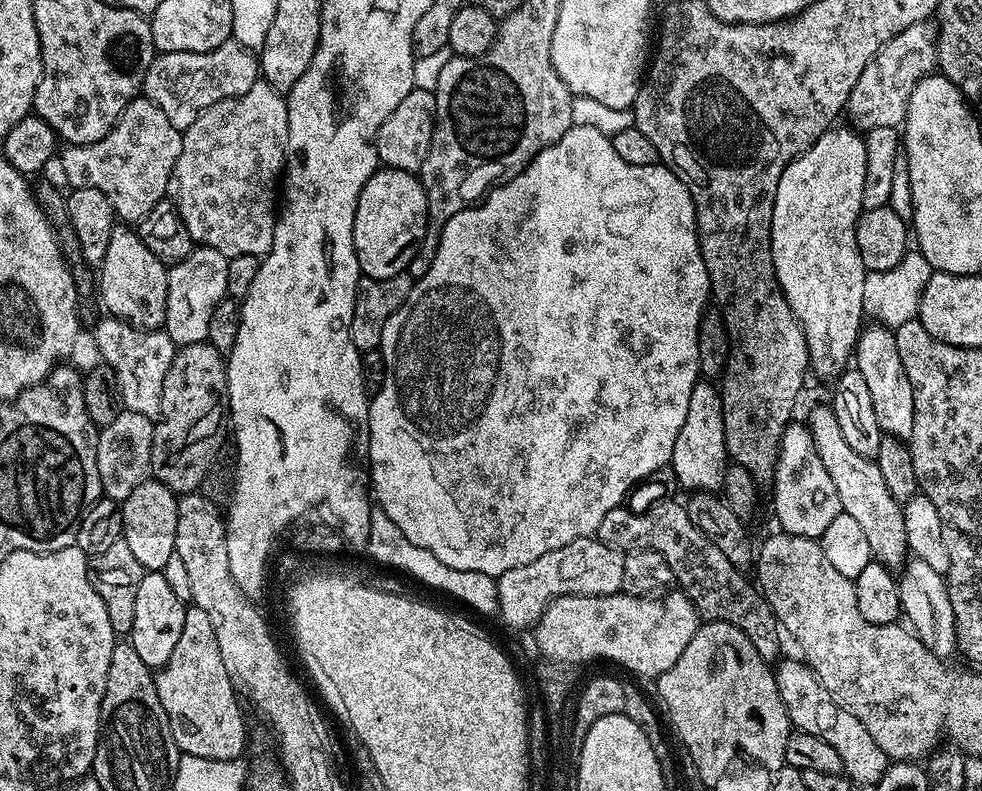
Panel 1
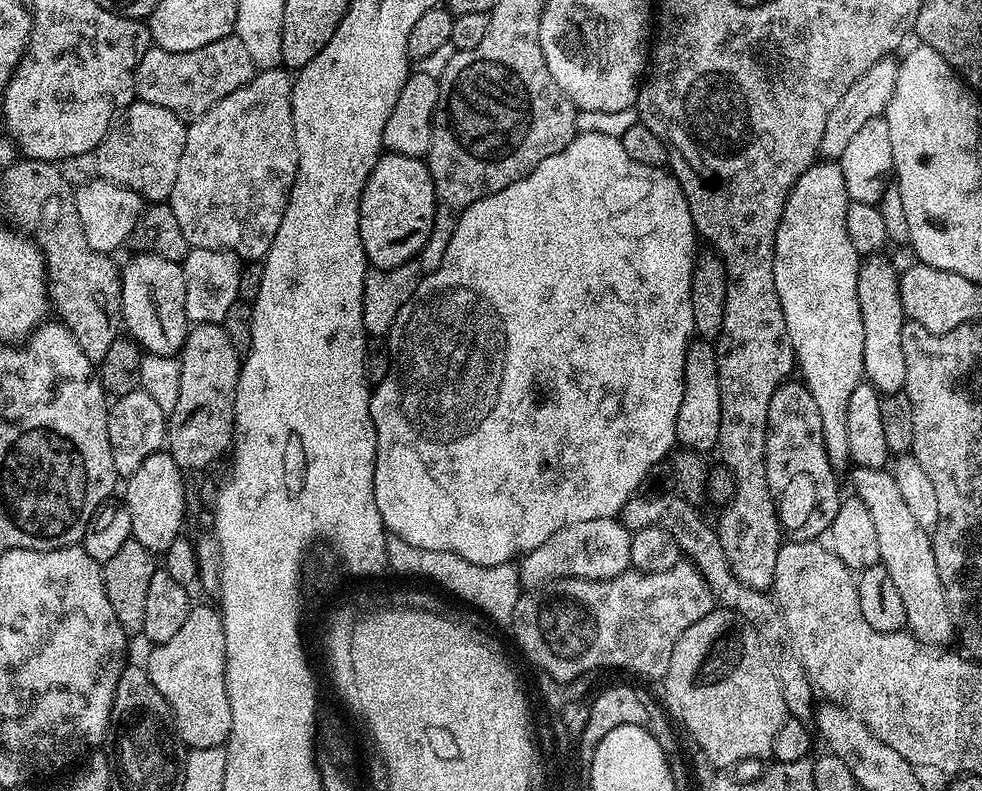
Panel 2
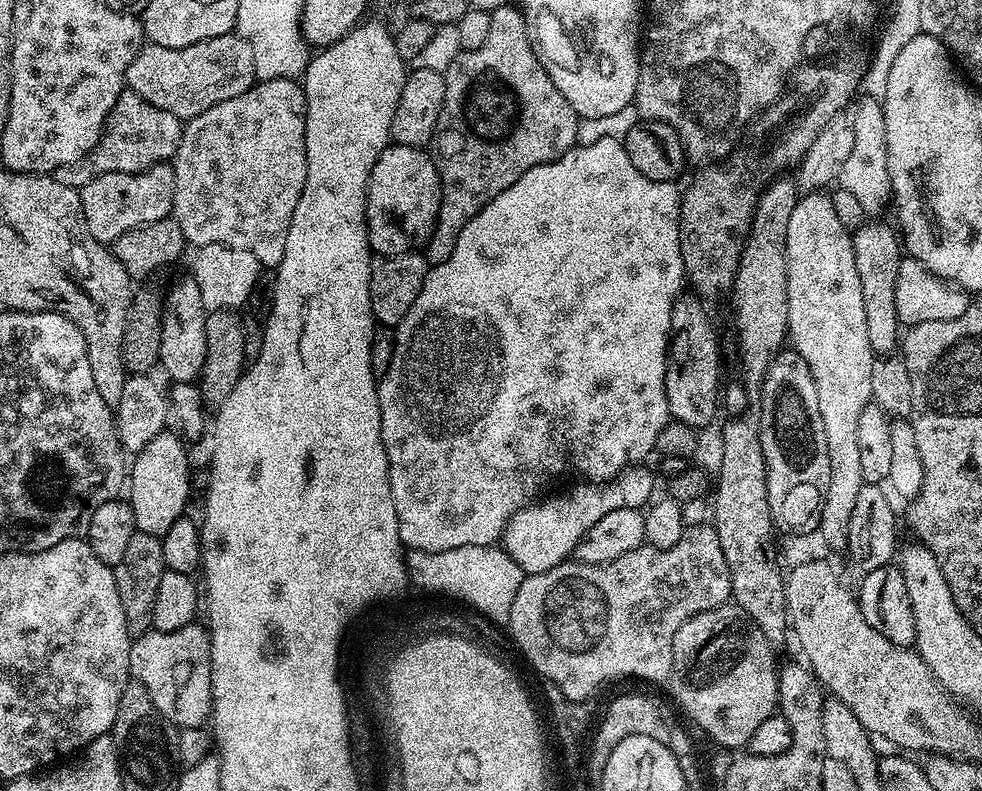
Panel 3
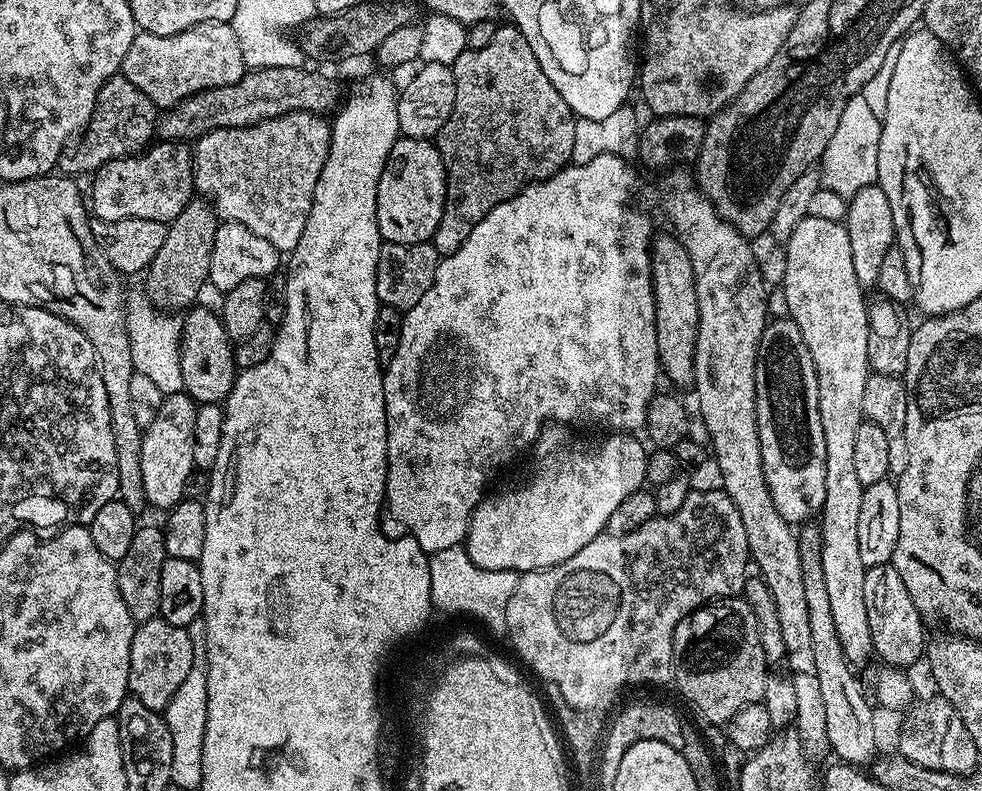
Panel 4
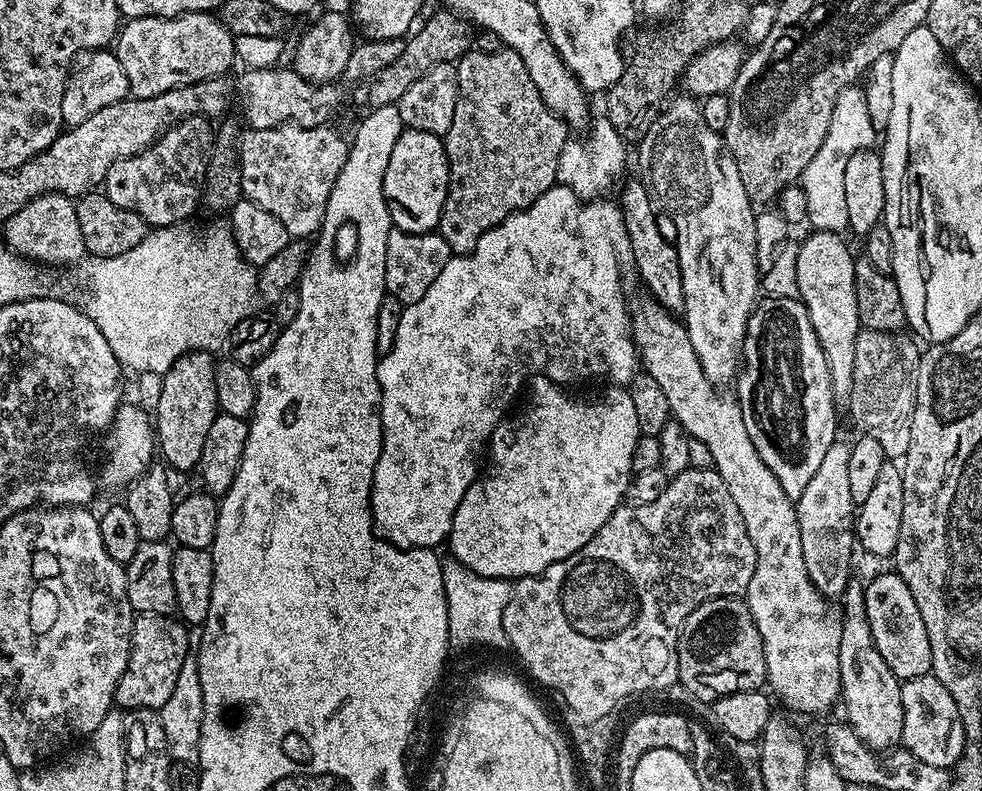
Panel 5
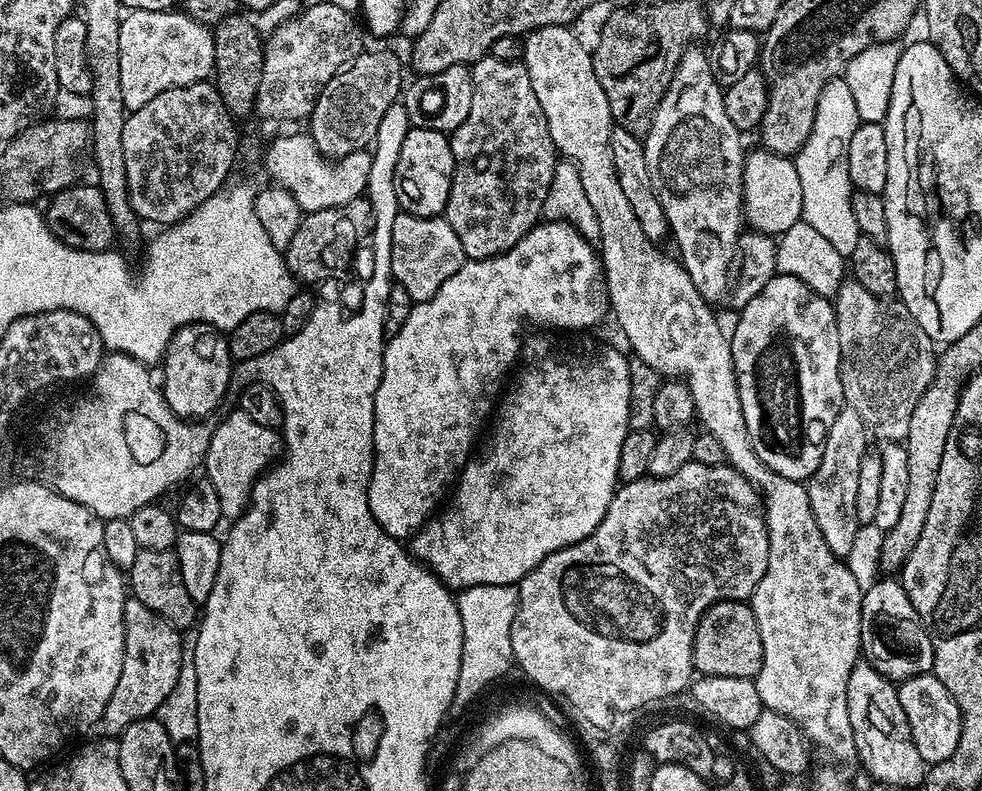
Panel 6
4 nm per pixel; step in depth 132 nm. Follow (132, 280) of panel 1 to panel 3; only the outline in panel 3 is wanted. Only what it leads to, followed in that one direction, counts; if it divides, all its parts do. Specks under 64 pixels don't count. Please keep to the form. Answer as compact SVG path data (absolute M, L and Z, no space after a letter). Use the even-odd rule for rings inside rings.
M191 278L180 280L168 296L163 297L160 321L162 340L159 367L169 376L169 381L190 384L199 381L200 372L206 362L206 318L208 313L202 306L202 294L198 294L198 282Z

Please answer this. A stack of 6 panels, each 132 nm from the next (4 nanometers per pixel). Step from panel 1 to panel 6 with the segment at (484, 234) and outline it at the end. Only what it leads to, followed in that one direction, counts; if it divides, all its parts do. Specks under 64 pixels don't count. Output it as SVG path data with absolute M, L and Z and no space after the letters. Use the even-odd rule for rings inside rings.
M548 220L537 223L536 227L531 228L526 234L526 238L522 238L522 242L515 244L509 252L503 252L494 258L465 259L464 265L454 274L450 274L450 278L446 278L446 282L442 282L440 289L430 299L413 303L410 318L406 318L402 330L398 330L398 334L390 337L384 345L382 382L378 386L374 398L374 450L372 451L372 477L368 483L368 505L370 514L374 514L378 526L382 526L382 530L386 530L386 534L390 534L395 540L404 542L415 536L428 523L433 513L441 507L442 501L445 499L444 491L448 487L450 487L449 489L453 487L454 481L463 472L465 464L468 463L477 447L476 427L484 419L487 421L493 415L494 405L505 387L504 375L511 370L515 360L521 359L522 335L520 336L520 331L523 330L524 323L537 324L540 327L537 329L540 330L569 328L572 332L580 332L583 328L594 327L603 318L604 312L606 316L606 292L602 287L602 265L597 249L567 220Z

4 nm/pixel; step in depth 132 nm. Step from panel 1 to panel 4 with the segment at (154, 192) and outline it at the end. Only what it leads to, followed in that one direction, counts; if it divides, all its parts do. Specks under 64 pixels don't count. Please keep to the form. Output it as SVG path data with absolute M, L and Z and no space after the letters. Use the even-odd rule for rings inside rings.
M124 75L112 76L98 94L94 114L88 127L82 132L84 140L77 139L73 152L72 149L65 150L60 155L59 171L73 178L80 178L83 172L95 173L103 164L139 153L153 143L157 123L156 104L150 102L150 98L146 98L146 94L142 94L142 90L138 90L138 86L134 86L134 82L130 82Z

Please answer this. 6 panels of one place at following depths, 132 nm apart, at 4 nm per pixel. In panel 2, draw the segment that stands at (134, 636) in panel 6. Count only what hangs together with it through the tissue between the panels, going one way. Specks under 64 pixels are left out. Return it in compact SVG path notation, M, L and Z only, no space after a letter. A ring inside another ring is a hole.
M193 603L186 622L167 642L155 645L146 667L150 682L166 698L181 745L219 748L230 734L230 698L226 694L226 634L219 607Z

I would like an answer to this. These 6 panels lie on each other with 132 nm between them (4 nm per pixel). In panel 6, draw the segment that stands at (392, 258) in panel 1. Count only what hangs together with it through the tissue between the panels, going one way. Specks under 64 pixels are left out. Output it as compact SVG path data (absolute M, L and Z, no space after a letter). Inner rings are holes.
M423 126L409 127L402 150L398 154L398 166L394 166L394 186L402 212L415 216L438 216L443 213L454 174L454 154L451 139L438 130Z

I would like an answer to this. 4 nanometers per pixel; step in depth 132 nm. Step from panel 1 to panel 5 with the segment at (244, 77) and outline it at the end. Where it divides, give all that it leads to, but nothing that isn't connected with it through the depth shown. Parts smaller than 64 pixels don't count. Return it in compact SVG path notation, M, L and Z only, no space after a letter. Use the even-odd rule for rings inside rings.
M187 12L181 16L151 16L128 20L114 41L114 51L124 71L128 91L137 100L154 98L158 94L166 94L166 90L174 90L178 86L186 86L199 80L223 77L232 60L237 59L236 41L232 33L226 30L221 20L207 12Z

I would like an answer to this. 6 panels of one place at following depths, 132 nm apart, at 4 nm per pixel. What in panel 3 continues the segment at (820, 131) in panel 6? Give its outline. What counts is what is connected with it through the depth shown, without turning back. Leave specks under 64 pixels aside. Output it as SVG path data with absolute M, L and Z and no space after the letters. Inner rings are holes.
M865 95L860 105L855 105L856 113L850 119L854 128L854 146L850 149L850 158L842 173L842 186L862 202L865 213L880 212L889 207L892 200L892 183L888 173L888 155L886 154L886 122L881 101Z

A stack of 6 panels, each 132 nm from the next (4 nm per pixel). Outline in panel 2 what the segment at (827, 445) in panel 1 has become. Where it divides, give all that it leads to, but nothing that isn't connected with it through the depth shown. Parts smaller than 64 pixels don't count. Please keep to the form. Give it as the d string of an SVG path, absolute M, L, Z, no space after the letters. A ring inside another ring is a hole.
M853 467L851 491L870 510L870 519L874 521L874 531L878 534L878 554L880 565L890 574L894 581L894 587L902 597L902 607L906 609L906 628L911 635L915 636L921 644L929 646L948 646L954 640L954 625L952 611L948 608L946 594L942 586L942 578L938 578L938 566L934 562L934 550L929 531L911 516L906 502L902 499L902 493L898 491L898 482L894 482L891 471L882 468L857 468Z

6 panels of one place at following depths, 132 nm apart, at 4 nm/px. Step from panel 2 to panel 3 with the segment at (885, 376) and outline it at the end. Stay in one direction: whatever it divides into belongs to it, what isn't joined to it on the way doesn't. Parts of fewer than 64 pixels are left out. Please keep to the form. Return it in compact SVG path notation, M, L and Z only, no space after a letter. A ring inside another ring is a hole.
M866 222L852 232L854 266L858 266L858 282L862 282L862 306L866 313L866 334L870 334L873 353L892 354L902 336L898 312L894 310L894 281L902 258L902 240L897 229L888 224Z

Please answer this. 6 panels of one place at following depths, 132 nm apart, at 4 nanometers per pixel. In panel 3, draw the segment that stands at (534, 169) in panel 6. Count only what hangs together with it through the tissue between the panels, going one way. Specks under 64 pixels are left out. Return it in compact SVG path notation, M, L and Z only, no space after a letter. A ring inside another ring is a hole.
M505 2L493 8L491 13L486 42L482 42L478 50L461 51L443 72L446 98L438 114L434 137L434 159L440 175L440 205L436 225L426 245L426 259L432 266L446 262L446 258L454 254L454 242L458 242L462 226L466 226L466 222L470 222L478 210L498 198L502 190L514 186L514 182L518 182L526 170L554 162L578 144L576 111L570 102L566 102L566 98L562 98L558 86L554 86L550 74L546 74L542 62L532 49L528 23L519 7L515 3Z

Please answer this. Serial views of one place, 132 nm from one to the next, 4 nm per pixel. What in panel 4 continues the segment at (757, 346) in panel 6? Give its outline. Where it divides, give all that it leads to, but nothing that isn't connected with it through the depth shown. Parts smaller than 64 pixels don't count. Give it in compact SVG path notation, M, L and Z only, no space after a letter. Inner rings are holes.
M790 318L769 319L764 325L762 338L758 342L756 421L762 450L762 466L766 474L770 498L774 498L774 506L778 506L778 514L782 514L782 518L786 518L788 524L803 525L808 522L803 520L810 519L812 515L815 517L824 507L826 438L822 438L822 418L818 415L818 378L814 370L814 362L810 358L810 350L806 350L802 330L798 330L798 326Z

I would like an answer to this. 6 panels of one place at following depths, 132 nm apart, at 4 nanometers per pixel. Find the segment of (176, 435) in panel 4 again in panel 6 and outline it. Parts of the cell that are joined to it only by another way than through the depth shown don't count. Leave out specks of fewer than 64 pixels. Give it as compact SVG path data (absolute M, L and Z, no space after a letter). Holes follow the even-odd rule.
M187 324L172 336L162 365L166 372L166 382L162 389L166 402L174 414L186 422L200 422L224 400L232 384L234 361L228 341L217 329L209 324Z

